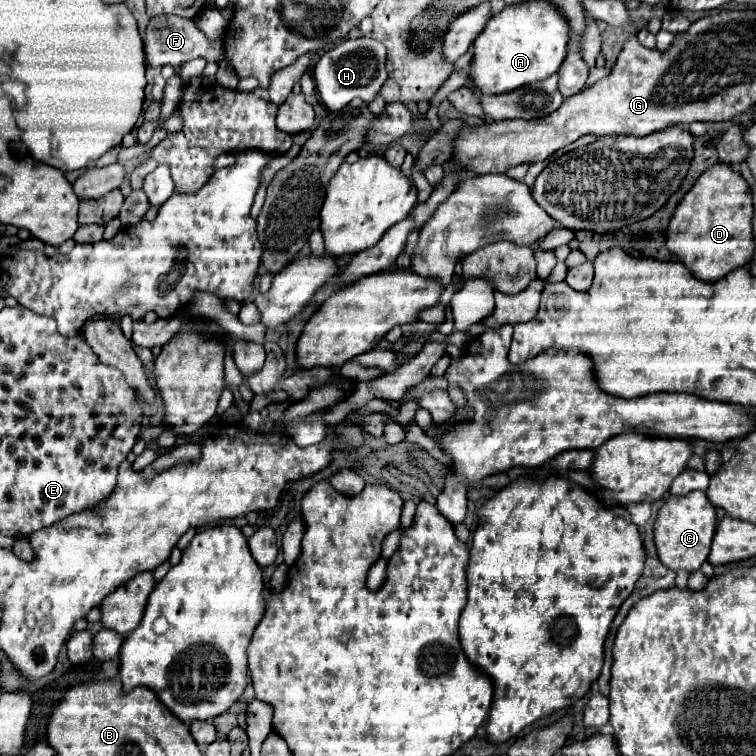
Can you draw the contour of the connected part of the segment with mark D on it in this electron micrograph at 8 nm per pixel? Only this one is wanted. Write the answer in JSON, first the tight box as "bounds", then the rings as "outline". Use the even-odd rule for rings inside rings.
{"bounds":[666,164,752,282],"outline":[[[714,164],[702,172],[676,206],[666,228],[666,246],[692,276],[716,282],[752,260],[752,214],[752,196],[742,174],[734,172],[728,164]]]}

